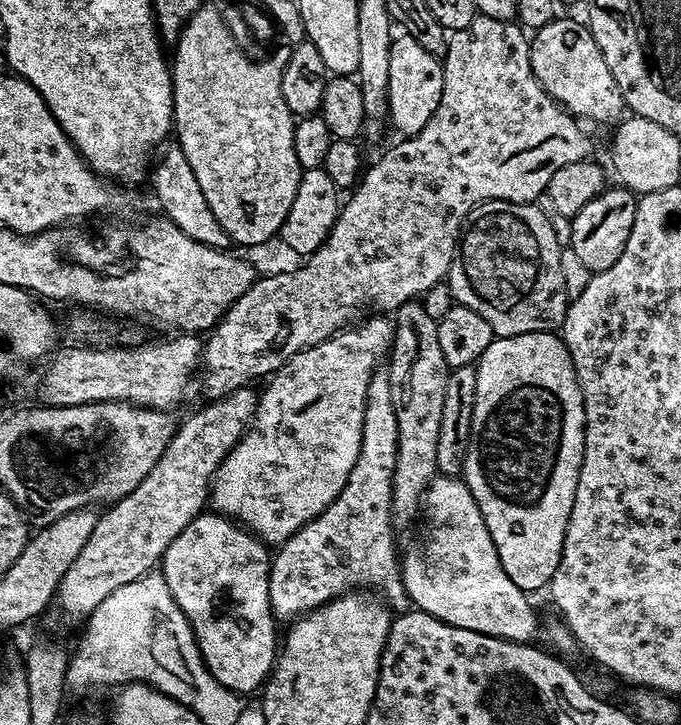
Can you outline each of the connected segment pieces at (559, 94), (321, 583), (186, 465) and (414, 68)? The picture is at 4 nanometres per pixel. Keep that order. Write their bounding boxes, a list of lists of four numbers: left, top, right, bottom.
[[530,18,626,125],[268,370,409,621],[56,386,258,623],[387,34,444,137]]

